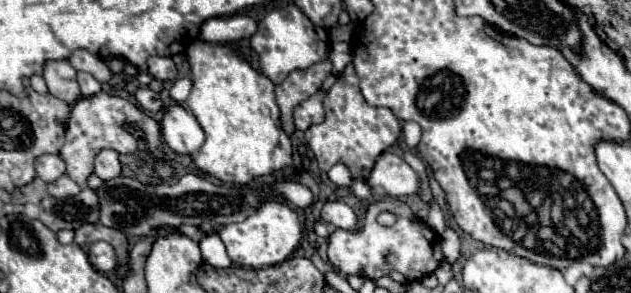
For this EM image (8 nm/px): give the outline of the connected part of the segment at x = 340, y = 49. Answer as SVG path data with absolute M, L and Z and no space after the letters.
M332 43L330 53L328 53L330 61L332 61L332 73L338 75L342 73L342 69L352 61L352 53L350 53L350 45L348 43Z

